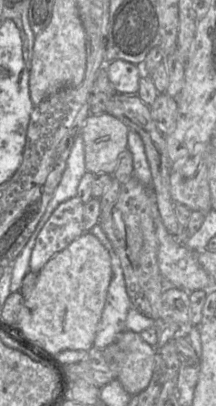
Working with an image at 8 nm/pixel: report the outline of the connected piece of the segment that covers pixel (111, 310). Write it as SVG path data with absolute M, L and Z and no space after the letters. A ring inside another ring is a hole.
M96 224L89 232L102 243L111 259L112 277L93 342L93 347L104 348L116 342L118 336L126 329L126 318L132 304L126 290L120 259L101 225Z

